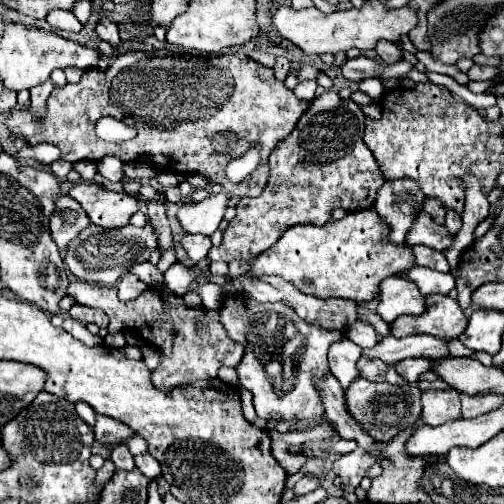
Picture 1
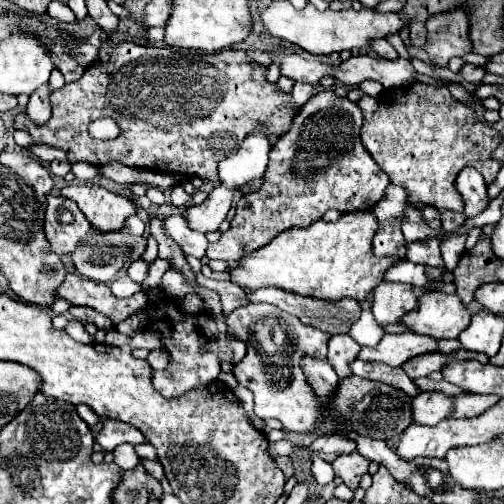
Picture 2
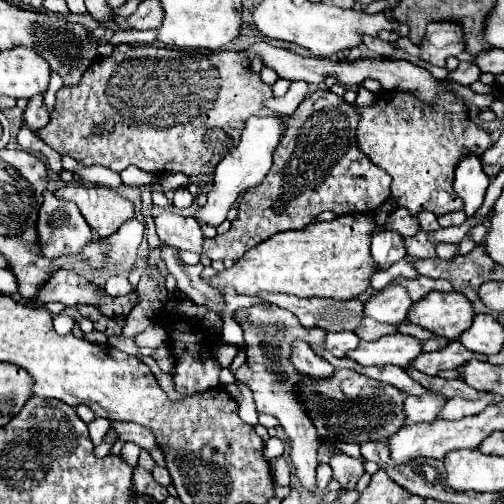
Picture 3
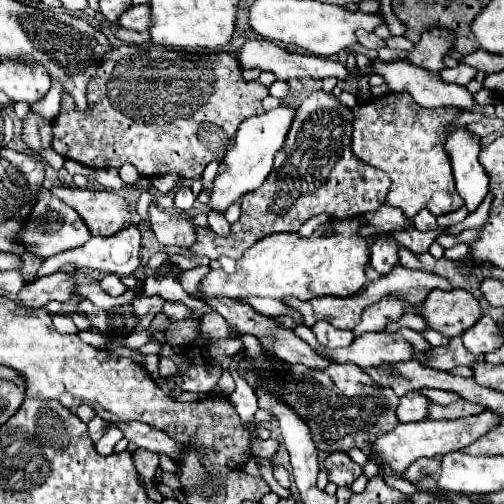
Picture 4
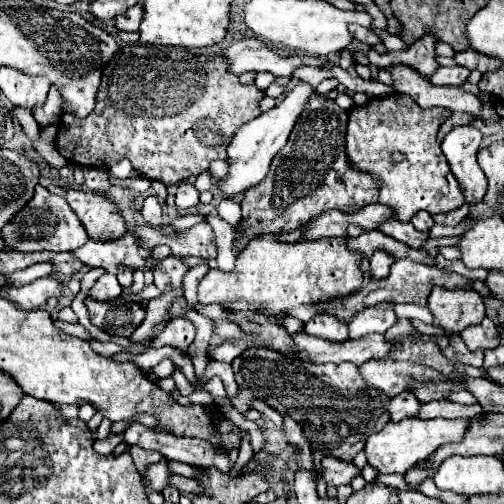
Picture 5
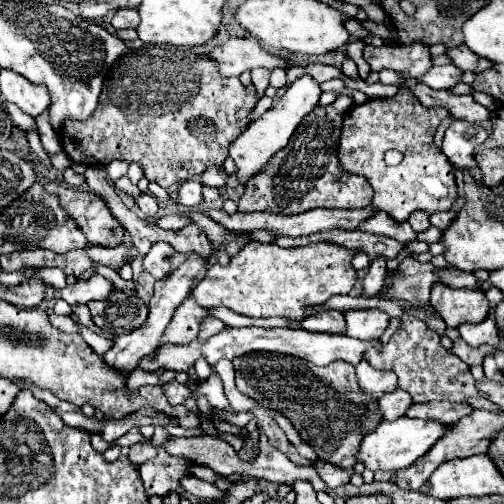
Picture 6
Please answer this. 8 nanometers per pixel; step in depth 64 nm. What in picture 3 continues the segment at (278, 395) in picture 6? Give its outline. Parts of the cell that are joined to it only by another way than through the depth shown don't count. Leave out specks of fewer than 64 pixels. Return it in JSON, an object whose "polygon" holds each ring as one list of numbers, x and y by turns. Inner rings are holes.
{"polygon":[[336,370,328,380,310,380,304,376,300,396,318,430,320,438,334,442,370,442,388,440,404,426,404,392,398,388,356,374,354,370]]}

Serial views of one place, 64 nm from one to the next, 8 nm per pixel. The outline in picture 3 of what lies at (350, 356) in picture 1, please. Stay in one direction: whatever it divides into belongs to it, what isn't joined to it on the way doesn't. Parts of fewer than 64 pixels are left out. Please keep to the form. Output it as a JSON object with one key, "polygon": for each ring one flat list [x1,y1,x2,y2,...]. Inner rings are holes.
{"polygon":[[328,332,326,334,326,350,336,358,344,358,346,352,354,350,358,344,358,336,354,332]]}

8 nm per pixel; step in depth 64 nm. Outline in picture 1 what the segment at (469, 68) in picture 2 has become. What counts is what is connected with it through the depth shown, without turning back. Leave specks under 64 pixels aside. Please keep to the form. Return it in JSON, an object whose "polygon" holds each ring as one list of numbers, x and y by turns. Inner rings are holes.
{"polygon":[[472,66,468,70,468,76,470,80,492,80,498,76,496,68,490,68,490,66]]}

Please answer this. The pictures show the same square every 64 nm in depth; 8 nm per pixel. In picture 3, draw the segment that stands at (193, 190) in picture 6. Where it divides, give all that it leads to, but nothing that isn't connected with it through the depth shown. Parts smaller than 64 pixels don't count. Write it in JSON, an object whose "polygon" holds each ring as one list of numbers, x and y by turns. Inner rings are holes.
{"polygon":[[178,188,176,192,174,192,174,206,176,208,188,208,190,204,194,202,194,198,192,198,192,194,186,190,186,188]]}

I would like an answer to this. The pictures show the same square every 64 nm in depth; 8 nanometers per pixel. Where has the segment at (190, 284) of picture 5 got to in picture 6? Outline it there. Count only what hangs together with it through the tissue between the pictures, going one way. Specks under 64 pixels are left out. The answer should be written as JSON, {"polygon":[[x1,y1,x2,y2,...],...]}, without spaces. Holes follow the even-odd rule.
{"polygon":[[188,296,184,300,184,304,176,310,174,318,170,320,160,344,188,344,196,338,198,328,200,328,200,320,206,318,208,312,196,304,196,300,192,300,192,296]]}

